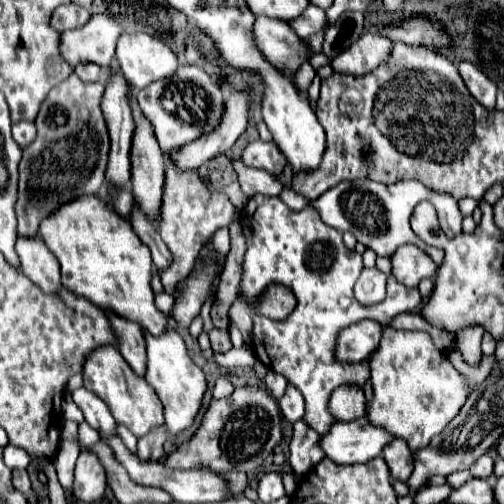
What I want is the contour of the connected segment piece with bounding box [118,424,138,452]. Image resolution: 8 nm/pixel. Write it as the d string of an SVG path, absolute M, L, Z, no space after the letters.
M118 424L118 436L126 442L126 446L128 446L130 452L136 452L136 442L138 442L138 438L136 438L136 436L126 428L126 426Z

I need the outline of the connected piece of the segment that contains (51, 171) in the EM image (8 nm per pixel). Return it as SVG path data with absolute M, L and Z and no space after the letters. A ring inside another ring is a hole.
M72 72L62 84L52 88L42 102L34 120L38 134L34 142L24 148L20 160L16 202L20 236L36 236L40 220L60 204L82 194L98 194L104 186L110 138L106 134L106 120L102 120L102 90L104 86L100 82L86 84Z

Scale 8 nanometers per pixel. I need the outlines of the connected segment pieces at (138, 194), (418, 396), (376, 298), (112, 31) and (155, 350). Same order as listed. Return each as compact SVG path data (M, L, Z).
M130 92L130 108L134 110L134 146L130 150L130 162L132 162L132 194L138 202L138 206L142 206L142 210L148 214L150 220L158 220L158 210L160 210L160 196L162 196L162 186L164 186L164 168L166 168L166 154L162 152L162 148L158 146L158 140L154 138L154 130L150 130L150 126L146 126L146 122L142 122L142 114L138 114L138 102L134 92Z
M386 328L370 362L374 396L366 406L366 418L390 430L394 438L404 438L412 452L428 446L430 438L446 428L470 396L466 376L450 364L448 354L438 350L426 332Z
M368 268L362 270L356 286L354 286L354 296L362 306L372 306L382 302L386 294L386 274L380 272L378 268Z
M94 14L86 26L66 30L60 36L60 52L74 68L78 62L94 62L108 68L114 60L116 40L122 34L120 24L110 16Z
M166 328L166 332L160 336L150 336L144 330L144 338L146 338L146 358L148 358L144 380L154 388L156 396L164 406L164 420L168 432L178 434L192 424L194 416L200 410L202 396L206 392L206 374L192 362L186 344L176 330Z

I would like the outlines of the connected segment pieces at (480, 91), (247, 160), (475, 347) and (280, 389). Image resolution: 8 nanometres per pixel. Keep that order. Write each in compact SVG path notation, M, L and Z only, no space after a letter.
M462 62L458 66L458 72L466 84L466 88L470 90L470 94L486 108L486 110L494 110L496 104L496 84L490 82L474 64L470 62Z
M262 140L250 142L242 154L242 160L246 166L266 170L274 176L278 176L284 170L284 166L288 164L284 154L278 150L278 146L274 142L262 142Z
M468 326L468 330L462 330L462 334L458 334L456 338L456 346L460 348L464 360L472 366L476 366L480 362L480 340L482 340L482 326Z
M268 372L264 384L266 384L266 388L270 390L270 394L272 394L274 398L282 398L282 394L286 392L286 386L288 386L286 378L282 378L280 374L274 374L274 372Z

